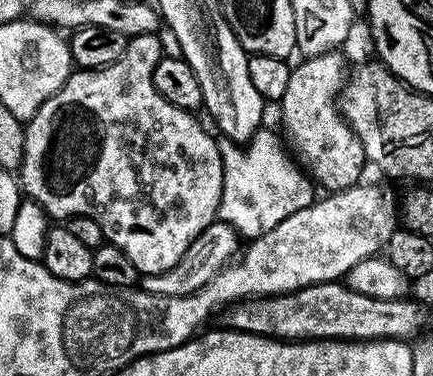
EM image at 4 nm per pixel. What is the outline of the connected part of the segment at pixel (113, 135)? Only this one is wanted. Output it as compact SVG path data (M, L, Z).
M143 34L129 38L126 44L126 52L114 60L114 64L104 67L102 70L73 69L72 74L62 84L62 88L50 100L38 108L35 116L27 119L24 128L24 151L22 152L22 164L18 171L18 182L23 193L31 201L34 201L44 210L49 219L67 220L78 216L90 216L90 220L98 220L98 228L102 228L105 239L111 245L122 248L126 256L134 264L134 268L141 275L160 274L170 268L174 268L182 259L183 253L194 243L195 238L202 233L212 222L217 221L219 202L222 200L224 159L219 152L219 144L215 137L204 131L202 123L196 119L197 115L190 110L183 110L170 100L166 100L154 88L154 68L160 63L162 51L160 49L160 35Z

